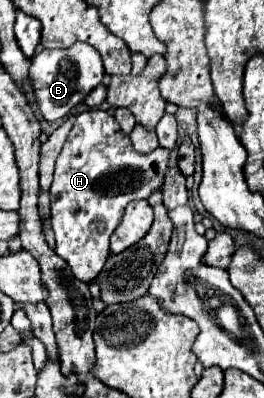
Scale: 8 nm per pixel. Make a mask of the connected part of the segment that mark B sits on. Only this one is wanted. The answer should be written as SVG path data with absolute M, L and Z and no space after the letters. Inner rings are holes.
M74 44L68 50L44 50L32 58L30 66L30 80L34 88L34 96L38 108L48 122L62 120L70 116L72 108L76 108L98 84L102 84L104 66L100 54L90 44ZM62 62L68 62L68 68L62 68Z

